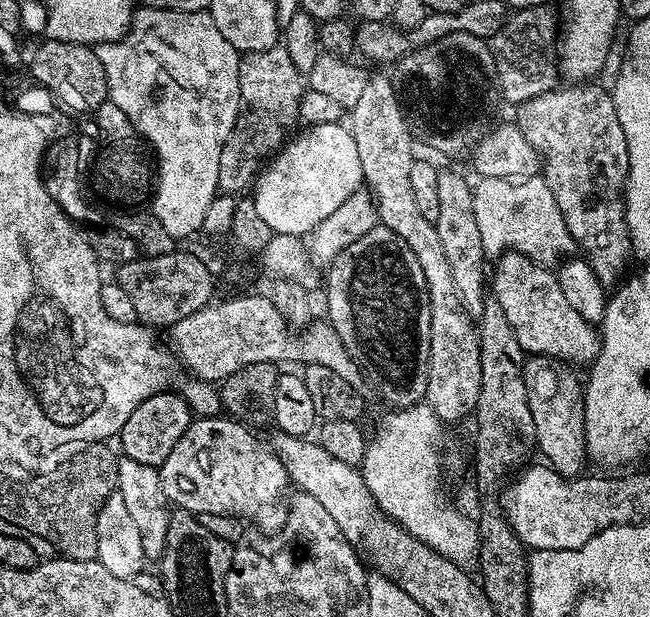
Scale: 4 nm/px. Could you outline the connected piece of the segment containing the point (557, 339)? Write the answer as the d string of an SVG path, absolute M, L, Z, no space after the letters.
M511 250L495 264L496 273L490 276L490 296L502 306L510 326L514 326L518 346L522 346L524 353L552 356L555 360L567 360L573 366L591 365L600 349L599 331L566 302L557 273L533 257Z

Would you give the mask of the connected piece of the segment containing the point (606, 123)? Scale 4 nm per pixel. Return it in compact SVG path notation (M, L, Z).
M576 82L519 105L515 123L519 124L526 142L542 157L542 175L552 191L555 211L564 219L572 240L581 248L588 264L594 270L598 282L616 286L629 271L628 259L633 259L632 242L628 223L624 221L624 187L628 181L628 151L626 134L622 134L622 122L618 122L618 110L614 110L614 98L600 82Z

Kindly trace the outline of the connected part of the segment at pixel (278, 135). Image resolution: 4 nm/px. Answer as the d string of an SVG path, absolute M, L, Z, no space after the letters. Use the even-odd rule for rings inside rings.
M277 46L241 55L238 86L238 118L232 136L226 138L226 146L222 146L218 166L218 189L221 193L229 194L240 194L238 192L244 187L247 189L255 181L265 161L279 152L289 139L288 131L300 120L300 99L306 91L306 76L298 70L298 66L294 66L284 47Z

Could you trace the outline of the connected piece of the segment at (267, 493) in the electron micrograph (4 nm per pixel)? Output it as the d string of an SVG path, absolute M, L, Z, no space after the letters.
M223 415L193 419L192 425L178 438L178 446L170 450L170 458L159 467L162 490L176 508L184 508L197 517L202 514L222 514L234 516L241 521L249 520L261 528L261 533L279 532L288 517L290 503L290 481L288 471L282 461L276 457L267 443L255 436L251 427L238 420Z

